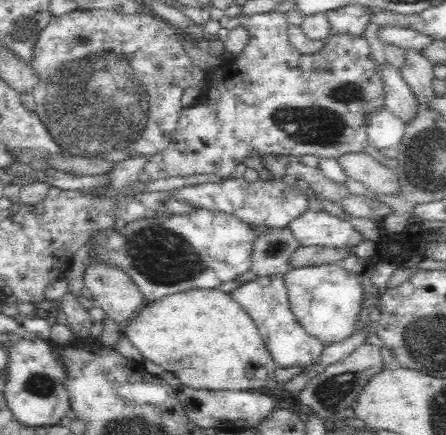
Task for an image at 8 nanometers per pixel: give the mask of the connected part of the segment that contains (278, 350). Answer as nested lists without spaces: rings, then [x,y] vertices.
[[[284,274],[258,277],[256,280],[251,280],[233,289],[230,293],[255,320],[261,337],[269,352],[273,354],[273,360],[278,368],[297,367],[297,369],[308,371],[321,361],[324,345],[311,337],[297,323],[296,317],[290,309]]]

